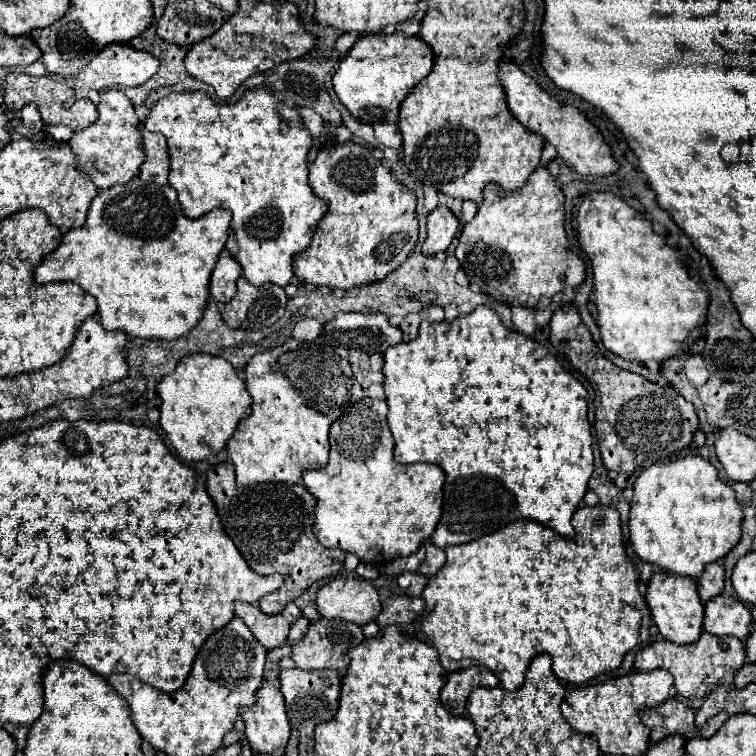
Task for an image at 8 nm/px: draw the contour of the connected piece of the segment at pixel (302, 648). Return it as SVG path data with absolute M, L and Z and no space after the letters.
M320 618L316 622L312 622L306 630L306 634L292 646L292 660L296 662L296 668L302 670L322 670L322 668L330 668L330 670L338 670L338 672L346 672L348 668L348 650L350 646L356 646L364 640L362 636L362 628L356 624L348 624L342 620L326 620Z

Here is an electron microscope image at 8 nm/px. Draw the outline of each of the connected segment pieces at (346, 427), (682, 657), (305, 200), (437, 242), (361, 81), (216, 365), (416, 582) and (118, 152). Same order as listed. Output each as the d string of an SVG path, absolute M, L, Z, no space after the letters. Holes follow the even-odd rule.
M362 398L342 414L330 428L330 458L322 470L304 470L302 482L316 498L314 536L326 548L338 548L346 554L356 554L362 562L380 564L400 556L410 556L434 532L442 512L444 472L436 464L400 466L392 458L394 440L386 424L386 400Z
M702 632L698 642L680 646L668 640L660 640L654 644L648 644L646 648L638 650L634 656L634 668L638 672L648 672L654 668L668 670L674 676L674 688L684 698L704 698L708 692L712 692L718 684L732 684L734 674L738 668L746 662L744 644L734 636L714 636L708 632Z
M264 86L246 90L236 104L218 104L204 92L174 92L156 102L144 120L146 130L162 132L168 142L170 176L168 184L178 192L184 216L198 218L214 208L232 212L232 234L236 242L226 242L226 250L242 266L242 276L250 284L274 282L286 286L292 280L292 258L304 252L314 236L316 224L326 214L326 204L308 184L308 152L312 136L300 114L280 104Z
M438 206L428 214L428 224L426 224L426 240L422 244L422 254L424 256L436 256L438 252L444 252L452 238L458 232L458 218L444 206Z
M402 32L394 34L368 34L362 36L344 58L332 76L332 86L340 102L360 124L396 122L400 102L408 92L422 82L432 70L432 50L416 36Z
M212 354L184 356L174 372L158 382L156 392L162 398L160 428L176 448L178 458L186 462L200 462L220 452L238 426L238 420L242 420L250 410L252 402L234 366L226 358Z
M402 572L398 576L398 586L408 596L422 596L422 590L424 590L426 582L428 582L428 578L420 576L418 572Z
M120 90L102 92L96 108L98 108L98 120L86 130L76 130L68 144L78 160L76 168L82 174L86 174L96 184L98 190L106 190L116 184L126 184L130 178L138 176L140 164L144 162L142 134L138 129L140 120L134 112L132 102L126 98L124 92ZM92 130L102 138L92 138Z

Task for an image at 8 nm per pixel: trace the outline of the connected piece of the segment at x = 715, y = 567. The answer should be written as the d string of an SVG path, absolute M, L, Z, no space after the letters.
M718 562L706 564L702 576L696 578L696 584L698 584L698 594L700 594L702 602L708 602L714 596L718 596L724 588L724 568L722 568L722 564L718 564Z

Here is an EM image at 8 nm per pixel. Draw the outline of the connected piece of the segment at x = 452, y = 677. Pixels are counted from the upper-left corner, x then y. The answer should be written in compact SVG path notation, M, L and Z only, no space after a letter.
M484 666L450 672L448 682L440 692L444 708L454 716L464 716L464 704L476 686L498 686L498 678Z

